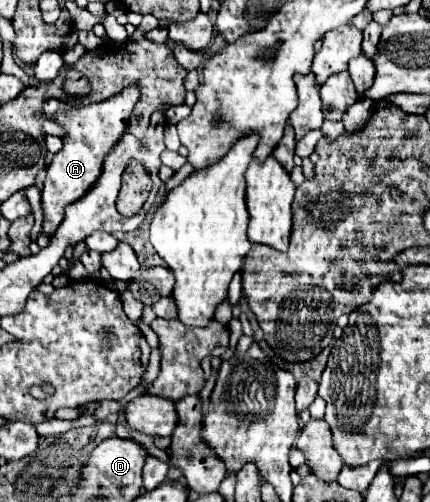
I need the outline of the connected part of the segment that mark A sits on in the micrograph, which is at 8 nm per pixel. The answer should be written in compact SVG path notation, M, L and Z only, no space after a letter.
M130 85L122 93L104 99L100 103L90 103L86 107L80 105L68 107L68 101L60 99L48 99L44 103L46 119L54 119L66 131L64 147L54 155L52 163L48 165L42 189L44 231L48 235L52 235L56 227L62 223L64 207L82 197L82 193L98 179L98 173L102 171L102 161L106 153L114 147L114 141L118 141L118 137L128 129L128 119L138 99L140 99L138 85Z

